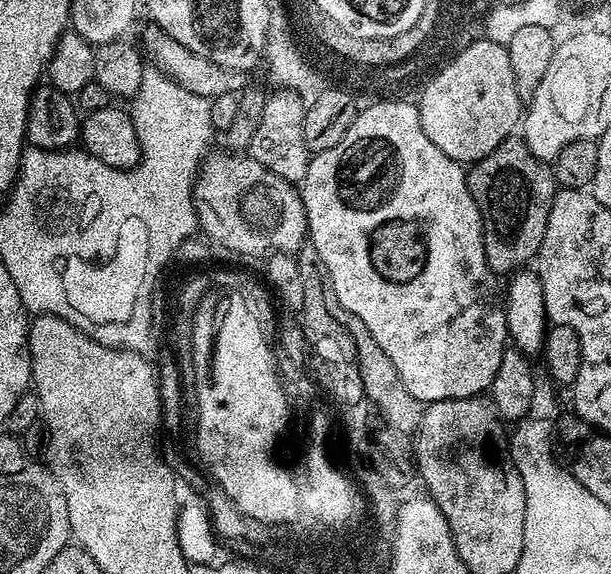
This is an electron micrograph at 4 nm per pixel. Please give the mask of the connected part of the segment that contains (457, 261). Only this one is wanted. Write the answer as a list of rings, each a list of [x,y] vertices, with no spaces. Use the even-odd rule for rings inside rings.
[[[373,106],[366,109],[353,122],[348,132],[344,132],[344,140],[336,144],[336,148],[328,148],[328,152],[313,155],[308,164],[308,172],[300,184],[302,203],[306,209],[306,229],[309,245],[320,252],[320,260],[324,260],[324,270],[330,283],[336,288],[336,300],[352,312],[372,332],[376,344],[384,348],[388,360],[396,368],[400,380],[404,380],[404,388],[416,396],[423,404],[452,400],[453,398],[477,398],[485,395],[496,376],[496,368],[500,368],[500,356],[508,348],[508,331],[506,329],[506,308],[500,297],[499,279],[490,269],[484,256],[484,236],[482,235],[482,217],[476,208],[476,200],[472,200],[472,192],[466,183],[467,171],[463,163],[452,160],[428,140],[428,132],[420,124],[417,108],[411,106]]]

